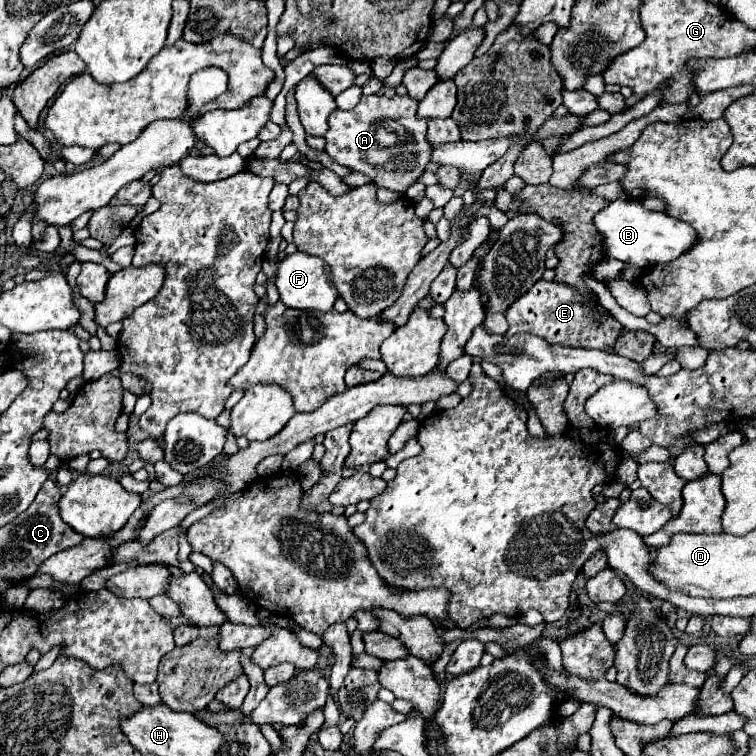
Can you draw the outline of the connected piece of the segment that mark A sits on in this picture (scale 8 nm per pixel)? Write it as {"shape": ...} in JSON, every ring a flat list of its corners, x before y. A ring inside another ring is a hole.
{"shape":[[369,95,369,97,361,97,361,101,349,109,349,111,341,111,335,109,329,119,329,129,323,135,325,137,325,151,331,155,331,159,335,159,339,165,345,165,353,171,359,171,363,175,367,175,375,185,385,187,389,191,401,193,405,195,405,191,419,181,419,177,427,171,427,163,431,161,431,145,427,141,427,121,417,121,417,103,411,97,391,97,387,99,385,95,377,97,377,95],[393,121,401,127,405,127,407,135,399,133,399,129,393,125]]}

